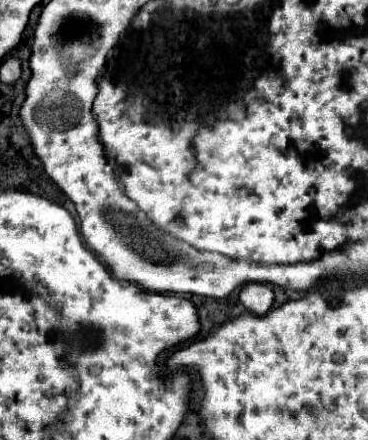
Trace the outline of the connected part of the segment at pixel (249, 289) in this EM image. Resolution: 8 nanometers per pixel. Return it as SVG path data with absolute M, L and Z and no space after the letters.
M248 283L241 288L239 301L249 312L264 315L272 307L274 293L266 283Z

